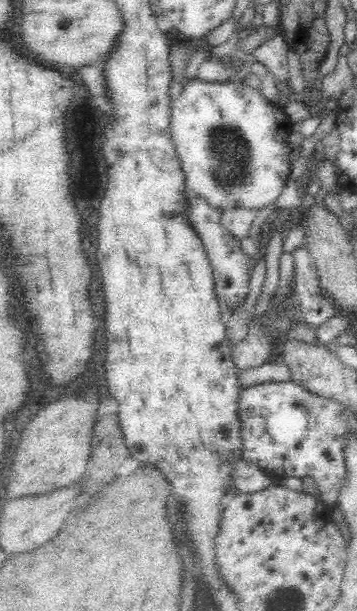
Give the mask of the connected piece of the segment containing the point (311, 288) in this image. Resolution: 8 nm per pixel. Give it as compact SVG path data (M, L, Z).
M307 247L300 248L292 252L292 255L294 257L293 285L298 293L301 313L303 319L308 322L308 326L316 328L323 322L326 322L331 316L335 316L340 311L340 306L337 303L337 299L329 295L329 293L325 293L325 290L321 287L321 279L319 279L319 273L317 273L318 268L309 249Z

